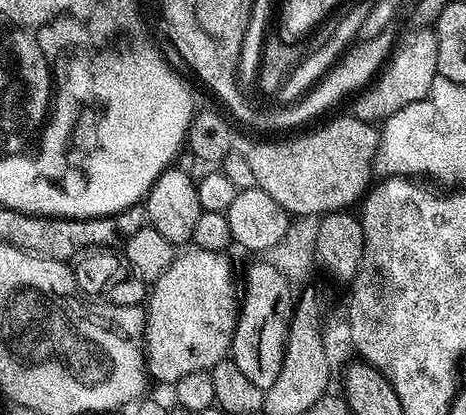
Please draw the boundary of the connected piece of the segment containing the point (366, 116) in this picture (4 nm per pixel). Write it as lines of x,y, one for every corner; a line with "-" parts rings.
416,28
393,47
386,63
378,75
371,81
370,86
355,97
356,105
350,108
351,115
367,124
389,120
402,106
410,106
410,102
418,102
428,95
430,86
438,75
438,38
432,28

